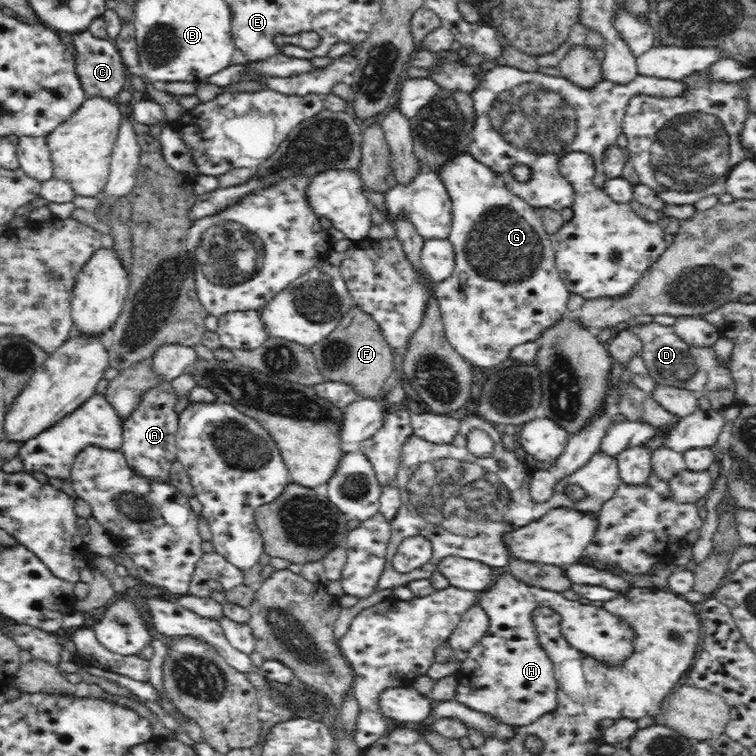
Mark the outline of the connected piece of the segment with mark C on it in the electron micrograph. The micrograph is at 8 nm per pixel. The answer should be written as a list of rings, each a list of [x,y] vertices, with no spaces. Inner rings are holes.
[[[89,31],[70,35],[70,47],[72,47],[73,61],[76,75],[80,79],[80,87],[86,98],[102,98],[118,102],[120,96],[125,94],[123,90],[128,84],[127,67],[123,64],[114,41],[100,40]]]

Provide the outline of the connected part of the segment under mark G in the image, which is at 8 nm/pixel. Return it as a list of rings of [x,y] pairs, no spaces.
[[[471,153],[454,158],[440,175],[453,202],[449,241],[455,250],[456,268],[449,279],[436,284],[445,333],[453,349],[476,368],[490,370],[504,364],[514,347],[537,340],[540,332],[569,313],[569,287],[556,266],[555,250],[535,209],[508,190],[492,169],[478,162]]]

